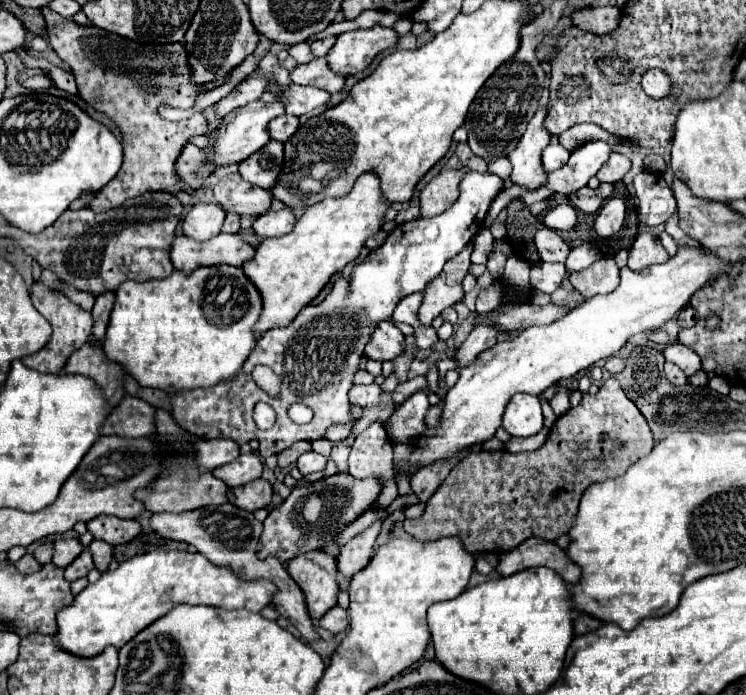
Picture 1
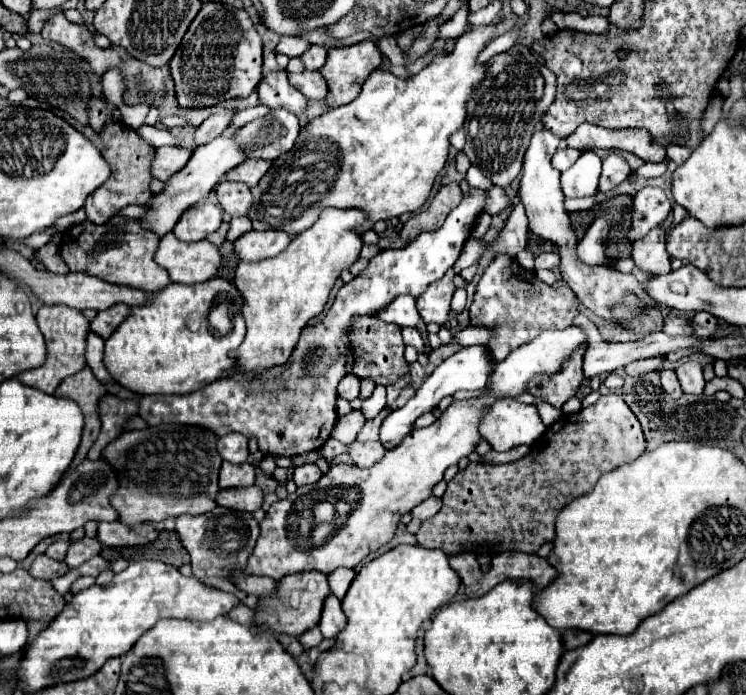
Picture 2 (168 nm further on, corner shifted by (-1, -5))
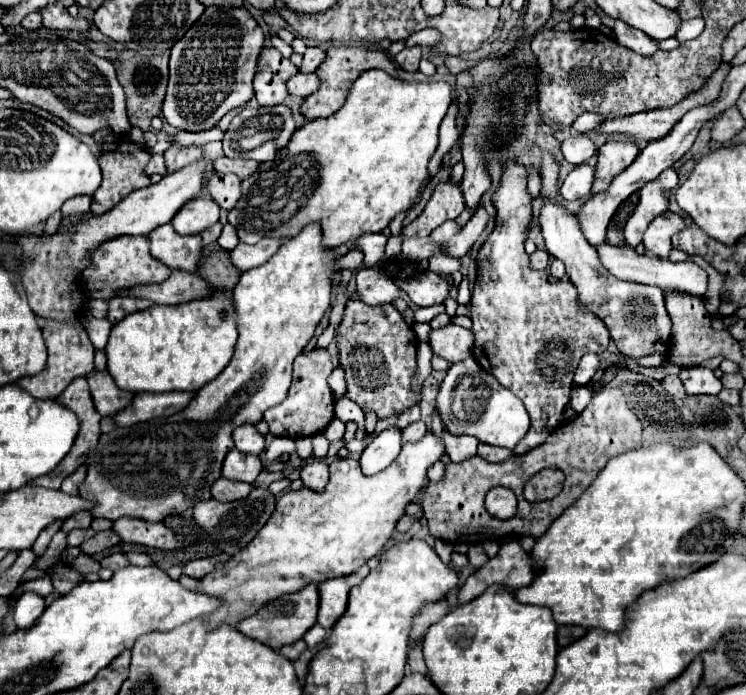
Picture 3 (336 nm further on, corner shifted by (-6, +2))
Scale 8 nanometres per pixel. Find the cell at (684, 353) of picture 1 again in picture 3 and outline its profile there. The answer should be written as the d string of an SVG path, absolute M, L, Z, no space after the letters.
M702 366L682 368L678 376L686 388L686 394L690 394L690 396L698 396L698 394L716 396L722 390L722 382L714 376L714 372L708 368L702 368Z

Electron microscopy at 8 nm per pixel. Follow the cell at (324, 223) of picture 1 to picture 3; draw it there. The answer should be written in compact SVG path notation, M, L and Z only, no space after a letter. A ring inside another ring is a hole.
M310 224L306 226L296 238L292 240L284 240L280 250L262 266L258 268L252 268L252 270L246 270L242 276L240 276L240 282L236 284L234 292L232 292L232 300L234 300L234 310L236 310L236 326L238 326L238 332L240 332L240 338L238 338L238 344L236 344L236 352L230 360L230 364L220 372L218 378L214 378L212 382L208 382L206 386L202 386L194 398L190 400L190 404L174 414L174 416L168 416L168 418L156 418L156 420L150 420L150 422L142 422L142 424L136 424L136 426L128 426L128 428L114 428L112 432L108 434L102 434L100 440L98 440L98 446L90 450L88 458L86 458L86 478L84 482L80 484L80 496L82 498L88 498L92 500L92 508L90 508L90 514L92 518L108 518L108 520L118 520L122 516L132 516L132 518L142 518L142 520L148 520L148 522L162 522L166 516L172 516L172 514L182 514L186 512L188 508L192 508L196 502L202 502L202 500L210 500L210 486L214 480L220 478L220 470L222 470L222 462L224 462L224 456L234 448L234 440L232 440L232 432L234 428L242 426L242 424L258 424L264 416L264 412L270 408L270 406L276 406L280 404L286 394L288 394L288 388L290 388L290 380L292 380L292 362L294 358L306 348L306 344L310 342L310 338L314 336L314 330L316 330L316 324L320 322L322 314L328 310L330 306L330 290L332 290L332 284L330 284L330 276L332 276L332 262L336 262L336 258L332 256L332 250L324 250L322 248L322 234L320 234L320 228L316 224ZM178 424L186 424L190 428L196 428L198 432L198 438L202 440L194 440L190 444L186 444L184 448L180 446L180 450L186 450L186 452L180 452L178 456Z

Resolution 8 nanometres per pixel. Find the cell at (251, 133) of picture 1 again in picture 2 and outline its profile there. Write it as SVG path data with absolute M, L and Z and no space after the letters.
M235 131L233 135L219 135L217 139L213 139L211 143L207 145L201 145L193 151L189 163L181 169L181 173L175 173L175 177L171 177L171 181L167 181L167 187L165 191L161 191L159 195L155 195L155 201L151 201L151 211L147 213L147 217L143 219L143 223L147 225L147 229L155 229L155 233L159 233L161 237L165 233L169 233L175 223L179 221L181 213L185 209L189 209L191 205L195 203L201 203L207 199L207 195L217 187L217 183L223 181L225 173L231 171L233 167L241 165L245 159L247 159L247 153L245 149L241 147L241 143L237 141L237 133Z

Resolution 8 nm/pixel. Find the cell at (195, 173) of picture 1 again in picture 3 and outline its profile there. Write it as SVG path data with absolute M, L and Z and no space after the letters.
M154 154L152 158L150 158L150 162L146 164L146 168L144 168L144 172L148 174L148 176L152 176L152 174L166 174L166 164L164 164L164 156L162 154Z

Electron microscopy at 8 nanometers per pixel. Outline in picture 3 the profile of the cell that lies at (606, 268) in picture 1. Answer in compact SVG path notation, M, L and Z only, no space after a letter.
M546 152L542 154L540 174L542 174L544 196L546 196L546 204L542 206L542 214L540 214L540 226L542 226L546 250L564 262L566 274L578 290L580 306L584 306L588 312L592 312L606 324L620 354L632 356L632 358L650 356L654 352L668 356L672 322L664 308L664 292L656 286L644 286L644 284L622 282L618 278L612 278L612 274L608 274L608 270L600 266L600 260L596 258L596 250L588 244L588 240L580 232L576 218L570 212L566 212L560 204L554 202L558 164Z

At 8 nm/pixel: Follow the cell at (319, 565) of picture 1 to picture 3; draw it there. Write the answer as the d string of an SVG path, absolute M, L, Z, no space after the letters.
M308 584L300 592L286 594L284 598L280 596L280 598L264 604L254 616L238 622L236 630L240 630L244 636L248 636L252 640L258 640L258 642L270 646L272 650L280 650L282 646L300 640L304 636L304 632L316 624L316 614L318 614L318 588L316 588L316 584Z

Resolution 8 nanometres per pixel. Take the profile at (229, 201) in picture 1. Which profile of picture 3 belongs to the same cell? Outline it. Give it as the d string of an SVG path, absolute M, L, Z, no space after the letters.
M214 172L206 182L206 190L220 208L232 210L240 200L240 178L236 174Z

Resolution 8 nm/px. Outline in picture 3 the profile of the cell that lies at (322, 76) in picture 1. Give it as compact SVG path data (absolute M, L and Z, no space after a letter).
M298 72L296 76L292 76L292 78L286 82L288 92L294 94L294 96L302 96L302 98L314 94L314 92L318 90L318 86L320 86L320 82L318 82L316 74L300 74L300 72Z

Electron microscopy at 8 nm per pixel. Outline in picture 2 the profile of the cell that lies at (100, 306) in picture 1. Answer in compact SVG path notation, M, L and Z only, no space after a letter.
M123 303L111 305L109 309L103 309L97 313L97 317L91 321L91 331L97 333L99 337L107 339L119 327L119 323L125 319L127 313L129 313L127 305L123 305Z

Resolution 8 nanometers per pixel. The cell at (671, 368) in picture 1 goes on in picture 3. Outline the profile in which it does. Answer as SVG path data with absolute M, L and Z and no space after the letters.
M666 376L666 378L662 380L662 386L664 386L664 390L666 390L670 396L674 396L674 398L684 398L684 396L686 396L686 394L684 394L684 386L682 386L682 382L680 382L678 376Z

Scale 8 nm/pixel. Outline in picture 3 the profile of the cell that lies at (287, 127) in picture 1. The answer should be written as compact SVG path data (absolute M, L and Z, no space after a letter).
M284 104L278 106L268 106L268 108L242 108L234 120L230 122L228 130L224 132L222 144L224 144L224 154L228 158L252 158L256 162L268 162L276 156L276 152L280 148L284 148L292 136L292 132L296 130L294 126L294 118L290 108L286 108Z

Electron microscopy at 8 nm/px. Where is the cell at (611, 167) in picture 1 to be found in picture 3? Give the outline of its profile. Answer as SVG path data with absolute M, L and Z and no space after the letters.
M608 140L598 150L598 164L596 164L596 176L592 184L592 194L604 192L612 178L618 176L622 170L626 170L638 154L638 146L632 140Z

